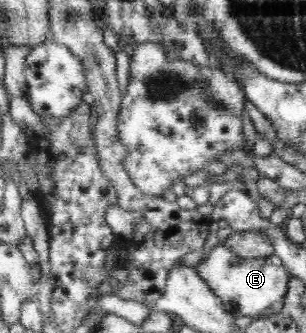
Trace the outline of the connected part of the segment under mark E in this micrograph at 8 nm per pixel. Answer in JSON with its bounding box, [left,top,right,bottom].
[196,242,289,316]

